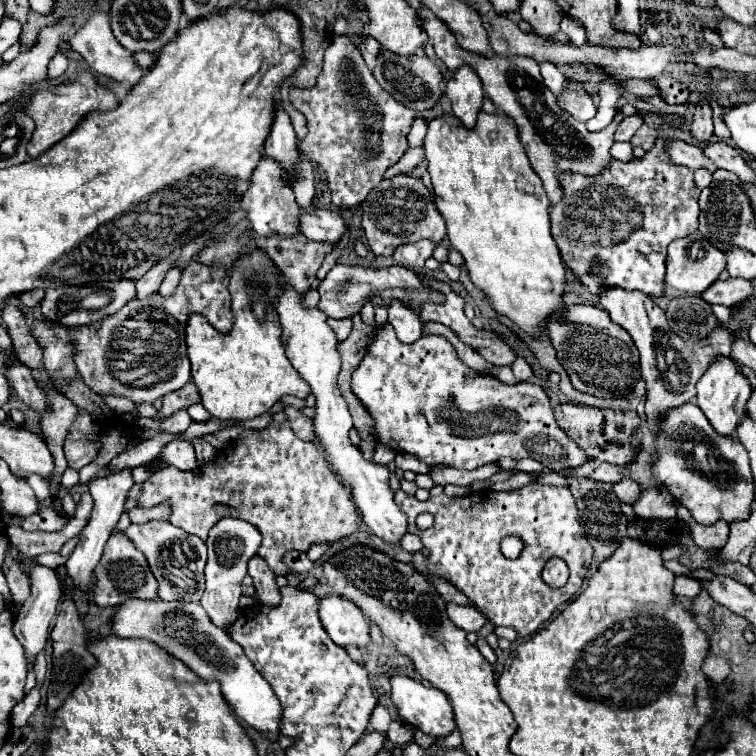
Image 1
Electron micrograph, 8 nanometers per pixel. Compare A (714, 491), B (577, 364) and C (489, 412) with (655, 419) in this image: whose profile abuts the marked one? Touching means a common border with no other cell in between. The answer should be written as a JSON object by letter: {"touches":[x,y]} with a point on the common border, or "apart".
{"A":{"touches":[666,415]},"B":{"touches":[625,331]},"C":"apart"}

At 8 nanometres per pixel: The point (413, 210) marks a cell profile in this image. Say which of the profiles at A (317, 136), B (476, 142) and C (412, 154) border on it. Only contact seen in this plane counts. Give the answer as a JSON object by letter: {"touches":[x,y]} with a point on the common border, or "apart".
{"A":{"touches":[369,192]},"B":{"touches":[442,218]},"C":{"touches":[393,176]}}

